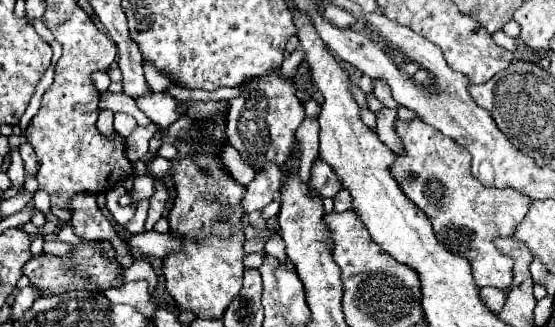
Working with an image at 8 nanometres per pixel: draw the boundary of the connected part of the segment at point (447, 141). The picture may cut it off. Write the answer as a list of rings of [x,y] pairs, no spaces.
[[[396,126],[396,132],[402,138],[406,154],[396,158],[390,172],[404,194],[430,218],[440,244],[470,262],[478,288],[510,288],[514,262],[494,246],[494,238],[512,236],[532,200],[520,196],[520,192],[512,192],[512,188],[498,190],[482,186],[468,170],[468,150],[462,150],[452,138],[420,136],[420,126]]]

